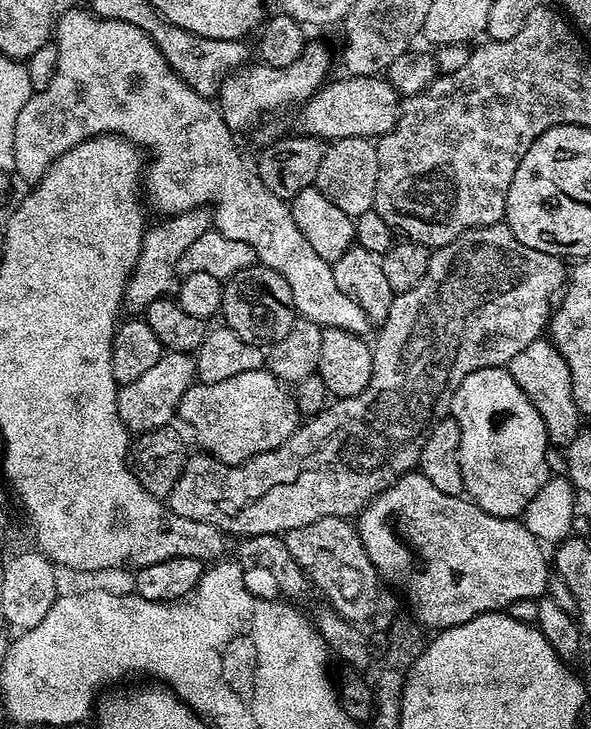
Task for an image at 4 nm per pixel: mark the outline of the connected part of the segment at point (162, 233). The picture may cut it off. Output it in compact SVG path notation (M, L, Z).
M207 207L195 208L189 212L180 212L177 216L169 216L161 219L161 224L156 224L147 229L140 251L138 262L132 271L132 277L128 279L128 285L124 291L124 302L129 313L140 314L149 308L155 300L165 299L168 292L173 291L174 281L178 273L176 263L186 249L197 239L202 238L214 224L214 216Z

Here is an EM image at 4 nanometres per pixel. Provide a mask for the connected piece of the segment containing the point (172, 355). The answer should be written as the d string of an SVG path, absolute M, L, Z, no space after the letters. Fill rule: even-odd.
M165 351L154 370L146 370L138 382L123 385L117 391L118 410L129 433L139 434L155 428L167 428L177 419L182 396L197 379L196 361L189 353Z

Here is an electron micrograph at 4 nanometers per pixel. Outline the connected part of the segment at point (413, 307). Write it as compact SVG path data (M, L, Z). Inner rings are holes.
M504 222L468 230L454 238L454 242L435 249L429 255L422 282L418 282L414 290L393 295L390 314L386 314L379 325L380 333L372 348L370 382L366 390L362 390L362 394L353 396L350 400L352 430L298 430L282 446L252 456L243 464L223 464L207 454L189 455L174 490L166 498L168 508L174 510L174 514L182 514L182 518L218 518L220 506L228 508L230 502L242 504L250 498L256 500L256 496L266 494L268 488L294 478L302 466L302 458L308 458L312 454L308 452L310 442L314 444L314 438L318 438L318 450L324 444L332 444L332 448L348 452L344 460L346 468L350 468L350 472L346 472L350 476L346 476L344 482L338 484L338 490L326 492L326 508L318 508L318 512L324 516L355 517L364 511L369 500L379 492L384 492L399 476L413 471L419 465L428 429L438 418L449 415L454 390L462 386L462 378L466 378L466 374L474 374L474 370L483 368L505 367L510 358L514 358L514 354L526 350L530 342L545 335L554 311L554 297L566 284L564 264L565 261L559 256L542 254L542 250L530 250L530 246L522 246L522 242L514 238ZM342 438L346 440L346 450L340 446Z

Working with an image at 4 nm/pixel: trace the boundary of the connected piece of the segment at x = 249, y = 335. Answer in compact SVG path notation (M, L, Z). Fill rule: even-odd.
M253 266L232 276L224 284L222 306L219 315L224 316L223 323L242 342L250 342L261 346L276 344L294 326L298 313L294 306L294 294L290 294L290 286L282 274L263 266Z

